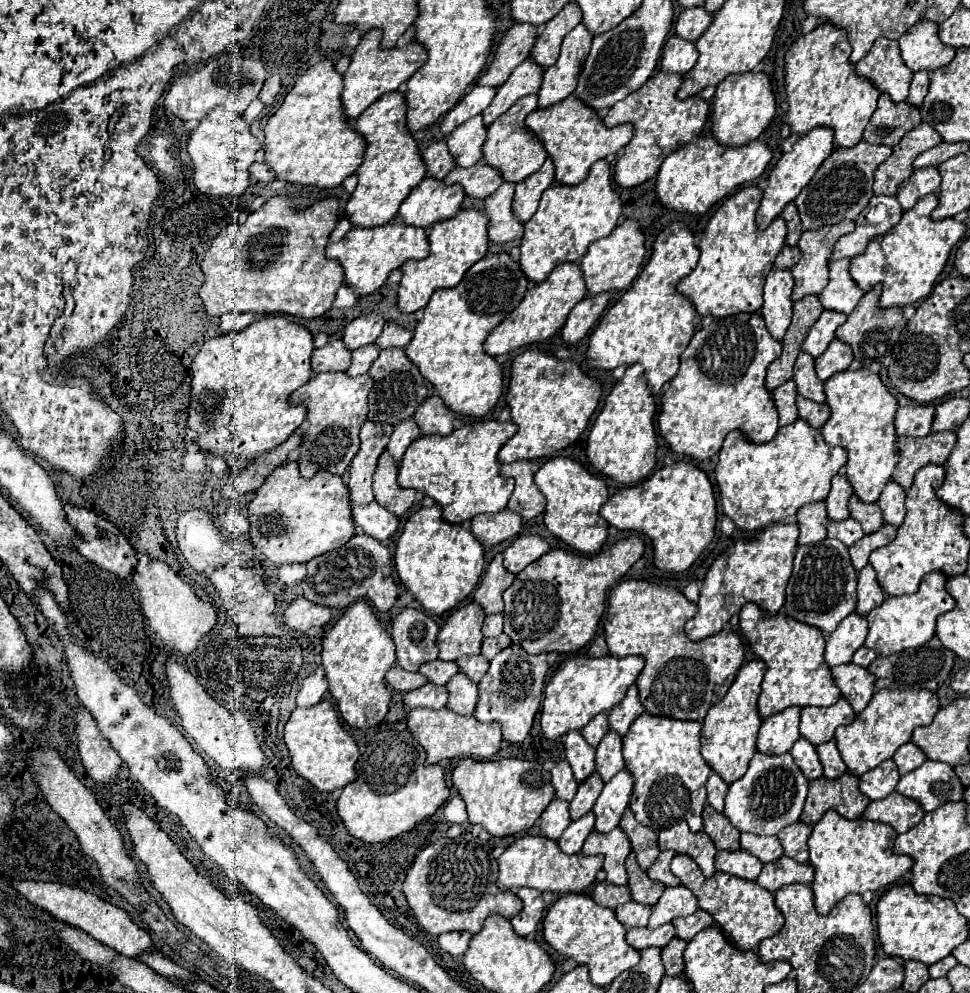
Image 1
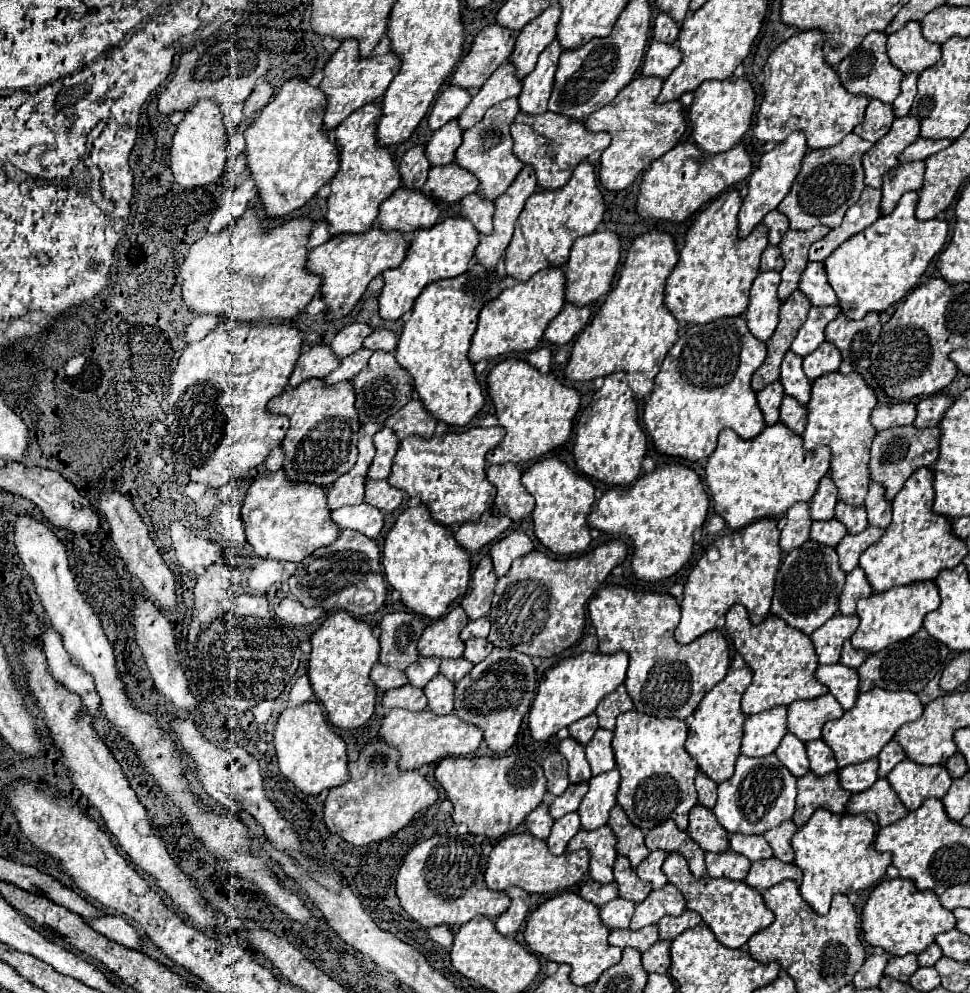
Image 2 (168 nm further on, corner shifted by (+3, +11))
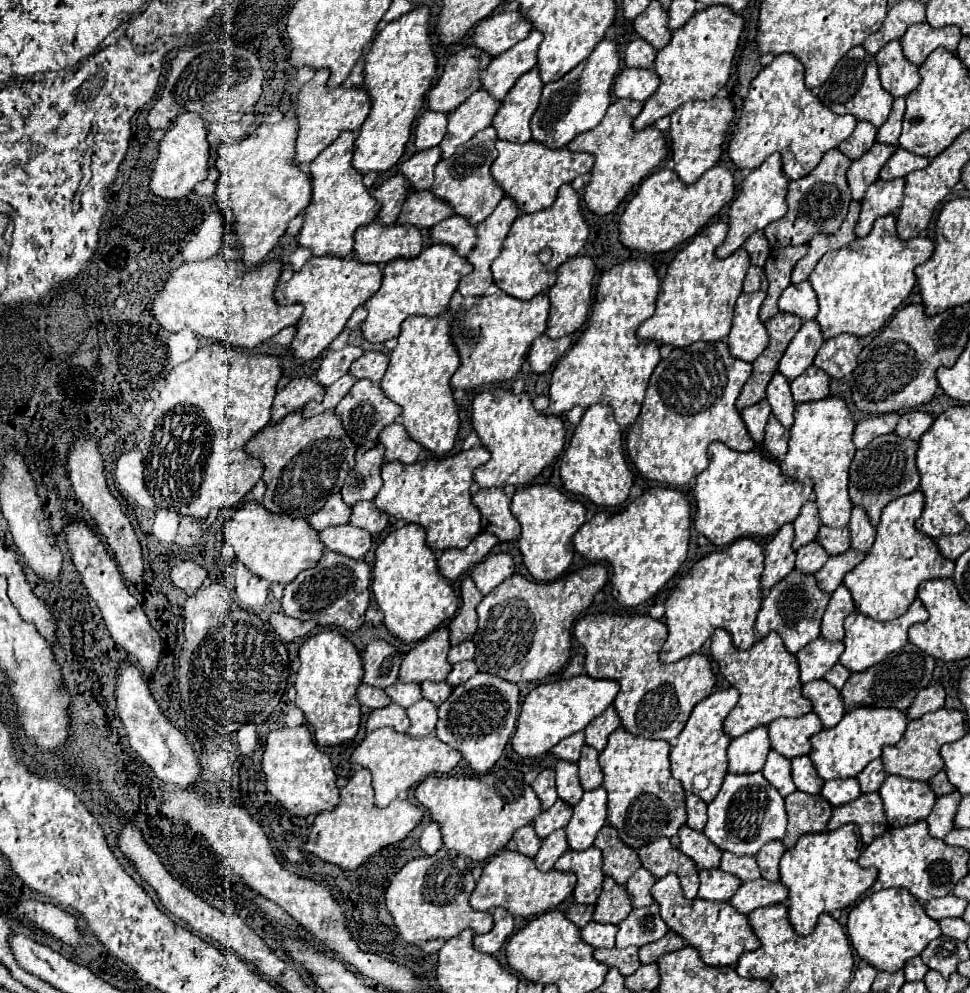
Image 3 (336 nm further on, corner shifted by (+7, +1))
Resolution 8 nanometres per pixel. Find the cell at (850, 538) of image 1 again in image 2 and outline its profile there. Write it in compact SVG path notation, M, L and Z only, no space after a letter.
M835 520L811 524L811 540L823 546L837 546L845 534L845 528L841 528L841 524L837 524Z

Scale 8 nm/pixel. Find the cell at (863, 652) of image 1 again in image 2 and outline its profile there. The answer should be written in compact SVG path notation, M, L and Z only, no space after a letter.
M847 640L845 644L843 644L843 652L841 652L841 664L845 664L845 666L849 666L849 668L859 668L863 662L865 662L865 658L867 658L867 654L865 652L857 652L853 646L851 646L851 642Z

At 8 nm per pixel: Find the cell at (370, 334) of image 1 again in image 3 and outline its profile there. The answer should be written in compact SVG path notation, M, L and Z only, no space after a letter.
M345 346L341 350L329 350L323 360L321 360L321 368L317 372L317 380L323 386L331 386L335 380L339 380L343 374L349 372L349 366L355 358L359 358L363 354L361 348L357 346Z

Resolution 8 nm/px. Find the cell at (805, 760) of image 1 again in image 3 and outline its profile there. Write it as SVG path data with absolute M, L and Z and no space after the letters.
M771 750L767 756L763 776L781 792L781 796L787 796L797 790L793 786L793 778L789 778L789 758L785 758L783 754L777 754L775 750Z

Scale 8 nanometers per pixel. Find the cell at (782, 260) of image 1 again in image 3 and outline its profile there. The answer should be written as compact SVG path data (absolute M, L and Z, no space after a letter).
M751 266L745 276L743 292L753 292L753 290L767 290L767 274L759 266Z

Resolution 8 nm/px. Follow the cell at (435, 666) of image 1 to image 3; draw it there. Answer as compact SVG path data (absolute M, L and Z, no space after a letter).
M397 680L393 686L385 688L385 692L395 704L409 708L411 704L421 700L421 682L399 682Z

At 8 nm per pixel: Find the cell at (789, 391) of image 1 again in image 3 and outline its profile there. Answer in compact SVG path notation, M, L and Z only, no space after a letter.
M761 400L761 402L757 402L757 404L749 406L749 408L745 408L745 410L741 412L741 416L743 416L743 422L745 422L745 426L747 426L751 438L753 438L755 442L761 442L761 438L765 436L767 420L769 420L769 416L771 416L771 406L769 406L769 402L767 402L767 400Z

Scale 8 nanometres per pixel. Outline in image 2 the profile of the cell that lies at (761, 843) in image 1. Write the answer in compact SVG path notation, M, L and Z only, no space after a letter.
M737 834L737 836L731 836L729 846L733 852L747 856L751 862L773 856L773 850L769 848L769 844L763 836L741 836L741 834Z

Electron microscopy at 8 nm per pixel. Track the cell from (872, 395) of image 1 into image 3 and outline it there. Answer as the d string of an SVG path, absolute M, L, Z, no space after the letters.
M827 396L823 400L815 400L815 402L805 402L805 404L797 404L795 410L795 422L791 426L791 440L789 440L789 450L785 454L785 458L781 460L781 470L785 474L791 474L791 470L795 472L803 472L807 474L813 482L815 482L815 502L819 506L819 518L823 524L833 526L833 528L843 528L849 524L849 514L853 510L853 504L849 502L849 466L855 454L855 446L853 446L853 430L855 430L855 420L847 408L847 402L841 396Z

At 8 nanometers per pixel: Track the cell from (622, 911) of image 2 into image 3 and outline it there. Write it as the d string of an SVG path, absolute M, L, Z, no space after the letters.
M591 920L583 930L581 936L593 948L613 948L617 936L617 924L601 924Z

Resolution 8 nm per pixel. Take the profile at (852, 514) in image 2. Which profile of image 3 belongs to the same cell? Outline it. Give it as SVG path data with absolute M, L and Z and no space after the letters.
M821 526L817 534L817 542L829 552L829 554L841 554L849 550L849 528L829 528Z

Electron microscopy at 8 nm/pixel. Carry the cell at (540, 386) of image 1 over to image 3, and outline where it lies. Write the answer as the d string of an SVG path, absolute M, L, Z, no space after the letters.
M495 388L495 390L483 390L473 398L473 430L479 434L481 444L489 448L491 460L483 466L479 466L473 474L475 482L481 488L493 488L493 486L525 486L531 478L535 478L545 466L549 466L563 450L565 444L565 422L561 416L555 414L545 414L533 408L531 396L527 392L523 394L513 394L511 390L505 388Z

